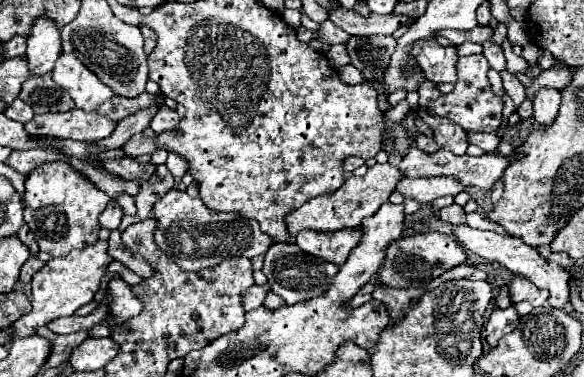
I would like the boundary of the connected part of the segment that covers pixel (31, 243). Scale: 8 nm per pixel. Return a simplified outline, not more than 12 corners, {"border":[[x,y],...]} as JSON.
{"border":[[27,225],[21,227],[17,237],[29,247],[31,257],[37,257],[39,245]]}

